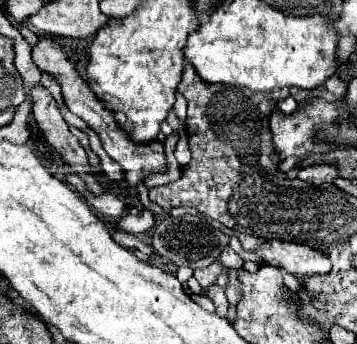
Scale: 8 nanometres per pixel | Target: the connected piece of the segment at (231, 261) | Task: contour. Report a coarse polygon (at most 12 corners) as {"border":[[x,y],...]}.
{"border":[[223,248],[219,262],[241,268],[243,260],[231,248]]}

